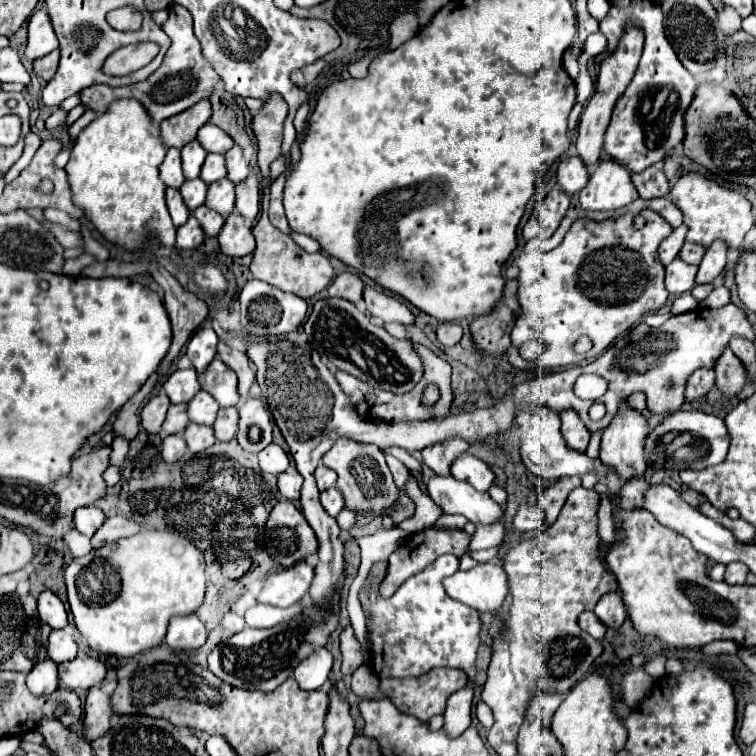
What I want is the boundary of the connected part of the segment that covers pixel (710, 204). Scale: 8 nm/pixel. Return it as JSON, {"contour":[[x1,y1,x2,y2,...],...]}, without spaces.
{"contour":[[698,172,680,176,670,192,672,202,682,210,684,224,688,226,686,240,710,246,714,240,724,240,732,248,740,248,746,232,752,228,752,206,744,194,720,186,716,180,706,178]]}

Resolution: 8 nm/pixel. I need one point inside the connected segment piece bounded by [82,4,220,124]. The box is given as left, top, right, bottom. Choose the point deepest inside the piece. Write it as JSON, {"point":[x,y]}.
{"point":[186,77]}

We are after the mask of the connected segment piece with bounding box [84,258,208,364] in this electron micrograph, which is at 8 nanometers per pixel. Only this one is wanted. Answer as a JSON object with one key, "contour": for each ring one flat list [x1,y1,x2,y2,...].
{"contour":[[142,258,138,262,128,262,128,264,114,264,114,260,108,260,104,264,94,264,90,268,84,270,84,276,90,276,90,278,102,278,102,276,132,276,132,274,140,274,140,272,148,272,166,292,166,298,164,298,164,306,166,306,166,312,170,314,170,324,172,324,172,346,166,354,166,358,162,360,162,364,168,364,168,362,174,362,182,350,182,346,188,342,188,338,194,334,194,330,202,324,202,320,206,318,208,314,208,306,206,302,198,300,194,294,186,292,178,282,176,278,166,270,162,268,162,264,154,258]]}

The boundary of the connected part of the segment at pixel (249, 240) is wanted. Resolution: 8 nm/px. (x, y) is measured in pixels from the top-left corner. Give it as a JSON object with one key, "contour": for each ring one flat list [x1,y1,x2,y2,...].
{"contour":[[232,212,226,218,226,224,220,230,218,240,220,240,220,250,224,254,236,256,236,258,250,254,254,250,254,246,256,246,252,228,248,226,248,222,238,212]]}

